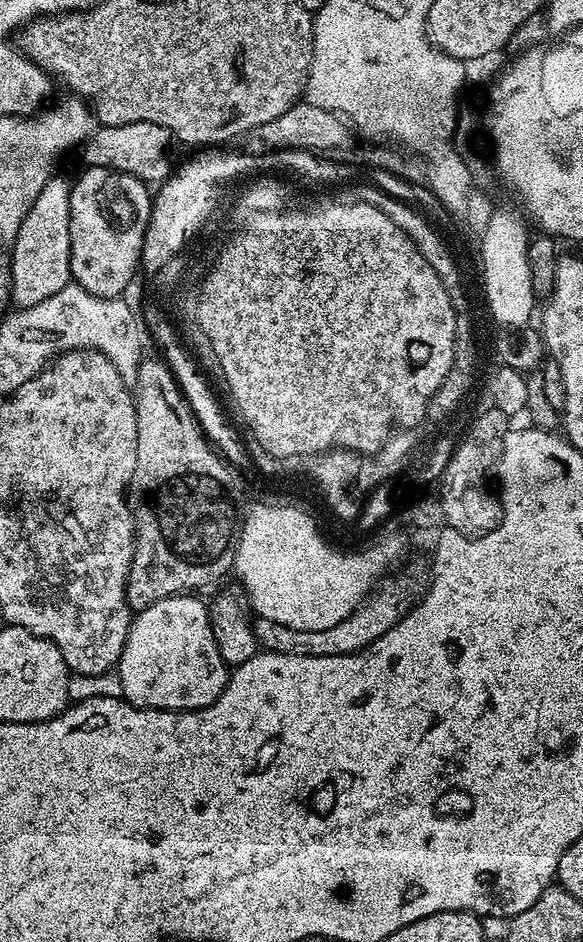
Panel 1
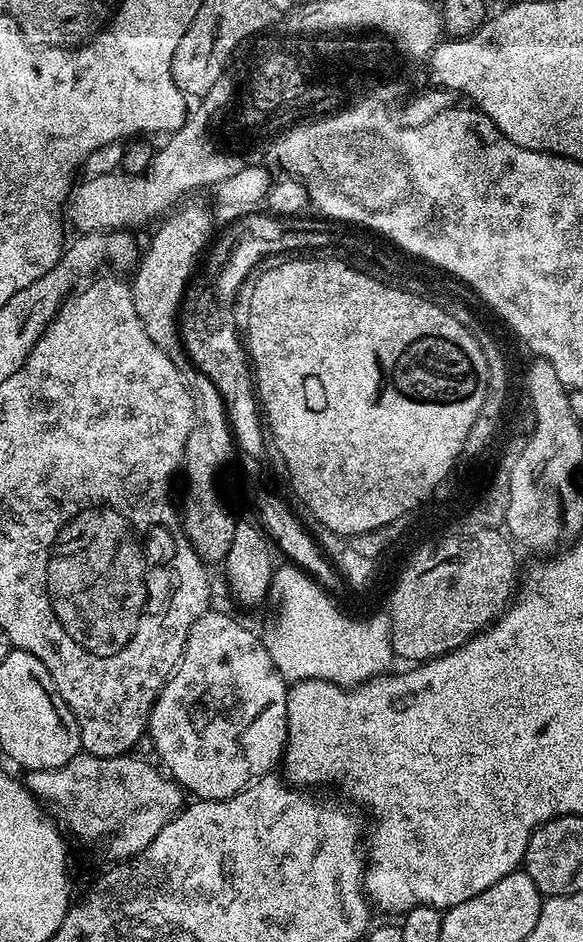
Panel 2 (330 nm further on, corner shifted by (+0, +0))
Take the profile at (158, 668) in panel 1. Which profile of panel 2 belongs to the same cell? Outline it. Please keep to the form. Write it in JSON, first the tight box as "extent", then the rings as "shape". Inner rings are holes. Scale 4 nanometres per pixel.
{"extent":[147,610,288,800],"shape":[[[215,610],[204,612],[194,622],[194,626],[186,640],[180,664],[158,694],[148,719],[147,735],[150,740],[152,736],[152,744],[156,747],[157,754],[160,755],[161,761],[159,760],[159,763],[166,769],[167,775],[171,776],[184,789],[185,793],[192,795],[193,792],[193,797],[196,800],[225,800],[234,794],[238,794],[243,788],[247,788],[249,784],[261,779],[265,774],[271,773],[275,764],[277,767],[281,763],[284,755],[284,744],[288,740],[288,733],[285,728],[287,689],[284,675],[274,666],[272,655],[269,654],[268,644],[265,641],[260,641],[246,625],[239,624],[234,617],[227,616],[224,612],[215,612]]]}

